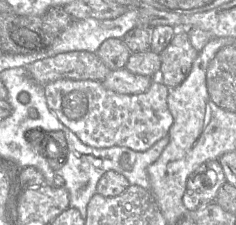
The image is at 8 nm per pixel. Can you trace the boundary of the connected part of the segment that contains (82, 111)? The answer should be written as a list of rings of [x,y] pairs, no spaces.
[[[61,79],[44,86],[47,105],[52,113],[86,145],[95,148],[125,146],[138,152],[146,151],[167,136],[173,123],[168,108],[169,88],[159,79],[141,94],[119,94],[106,89],[101,81]]]

